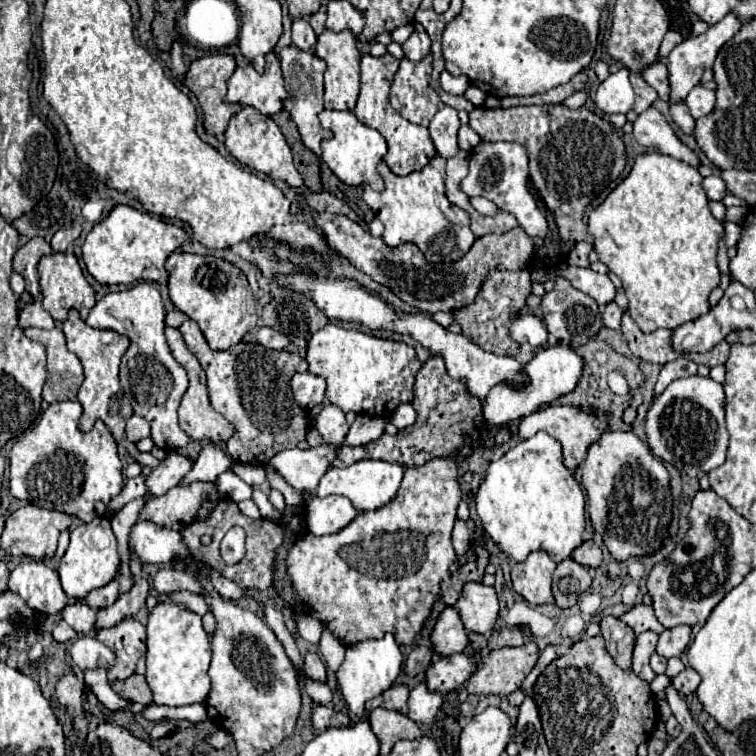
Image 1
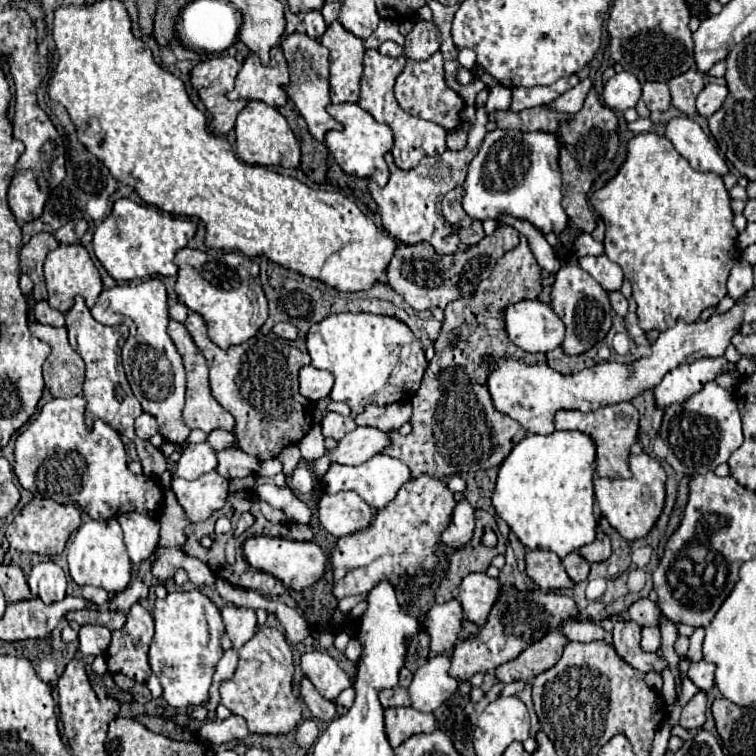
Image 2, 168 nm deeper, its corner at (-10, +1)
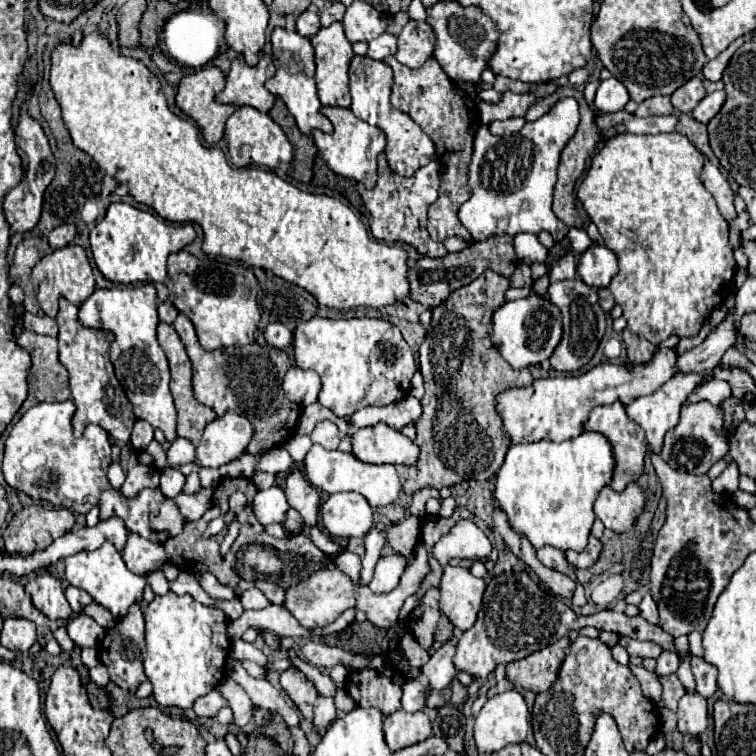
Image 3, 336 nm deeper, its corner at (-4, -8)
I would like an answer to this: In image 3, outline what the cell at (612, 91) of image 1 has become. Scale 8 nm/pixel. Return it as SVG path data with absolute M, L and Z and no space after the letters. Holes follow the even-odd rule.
M610 77L610 79L600 83L600 87L596 91L596 99L594 99L596 107L600 111L604 111L604 113L622 111L628 101L630 101L630 95L628 95L626 87L614 77Z

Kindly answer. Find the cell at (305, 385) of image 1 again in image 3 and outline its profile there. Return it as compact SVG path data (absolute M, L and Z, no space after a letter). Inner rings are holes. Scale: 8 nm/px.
M292 367L282 383L286 397L302 407L308 407L318 401L320 395L320 377L314 371L304 371L300 367Z

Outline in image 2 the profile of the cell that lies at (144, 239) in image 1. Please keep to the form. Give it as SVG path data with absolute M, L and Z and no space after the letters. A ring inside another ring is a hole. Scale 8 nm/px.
M130 198L114 202L110 216L106 216L94 232L94 254L114 280L136 280L148 276L176 276L178 268L172 262L174 254L184 248L196 234L194 220L176 220L164 216L156 206L136 204Z

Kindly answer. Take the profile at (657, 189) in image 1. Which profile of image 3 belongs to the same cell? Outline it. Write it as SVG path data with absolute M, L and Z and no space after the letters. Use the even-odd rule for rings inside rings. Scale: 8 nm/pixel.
M678 133L614 135L594 157L592 167L578 187L578 199L596 223L608 249L618 257L620 271L610 283L616 303L628 319L628 329L658 345L670 335L692 337L706 317L728 293L726 277L734 277L736 261L728 245L728 223L720 215L712 193L698 179L704 155Z

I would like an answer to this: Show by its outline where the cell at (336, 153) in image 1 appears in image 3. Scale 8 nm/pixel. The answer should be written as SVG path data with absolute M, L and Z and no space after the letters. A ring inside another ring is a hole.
M322 107L322 113L332 121L334 133L326 135L322 131L314 131L312 137L314 137L314 143L316 143L318 151L322 153L324 161L328 163L328 167L336 175L342 175L342 177L354 179L354 181L362 181L366 185L366 189L376 187L376 179L378 179L376 159L386 147L386 135L378 127L372 127L366 121L358 119L350 109Z

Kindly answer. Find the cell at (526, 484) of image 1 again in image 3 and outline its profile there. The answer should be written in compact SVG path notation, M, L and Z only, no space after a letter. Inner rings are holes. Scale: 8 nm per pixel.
M584 431L578 437L572 437L562 443L552 441L538 441L538 443L520 443L512 445L506 453L504 465L496 473L496 489L494 501L506 513L508 525L514 533L526 537L534 549L544 545L552 545L560 551L584 551L590 537L590 527L594 523L592 505L598 497L598 491L610 483L614 469L612 447L608 439L594 431Z

